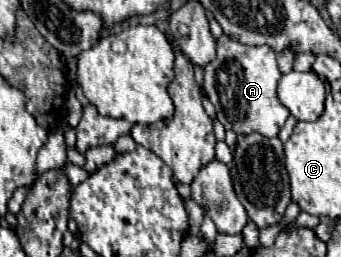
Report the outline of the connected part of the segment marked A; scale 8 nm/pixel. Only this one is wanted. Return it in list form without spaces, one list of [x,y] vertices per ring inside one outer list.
[[[229,36],[217,40],[217,56],[205,66],[205,92],[217,110],[217,120],[237,134],[259,132],[267,138],[277,136],[279,128],[291,116],[277,98],[281,72],[271,46],[247,46]]]

